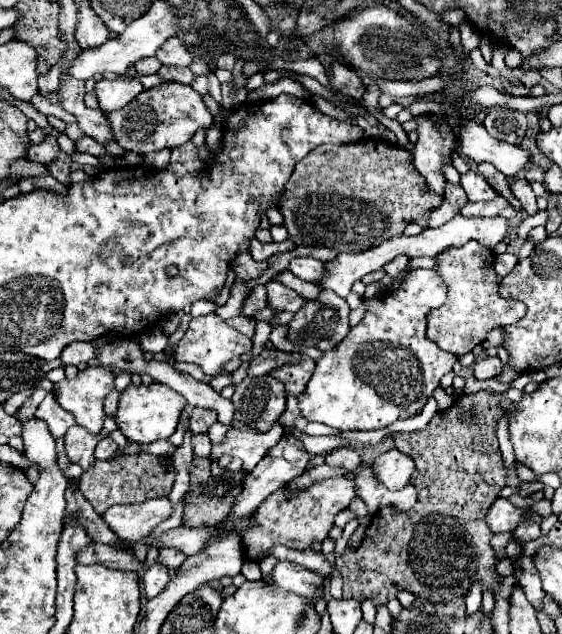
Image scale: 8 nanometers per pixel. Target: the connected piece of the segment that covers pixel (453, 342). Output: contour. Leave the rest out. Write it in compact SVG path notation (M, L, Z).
M471 240L461 248L451 248L443 254L437 256L439 262L439 276L445 280L449 286L447 302L431 310L427 314L427 336L437 342L439 348L445 352L451 352L455 356L463 356L471 352L475 346L479 346L487 332L497 326L509 326L519 322L525 314L525 304L523 302L513 302L513 300L503 300L497 294L499 280L493 270L493 252L481 246L479 242Z

